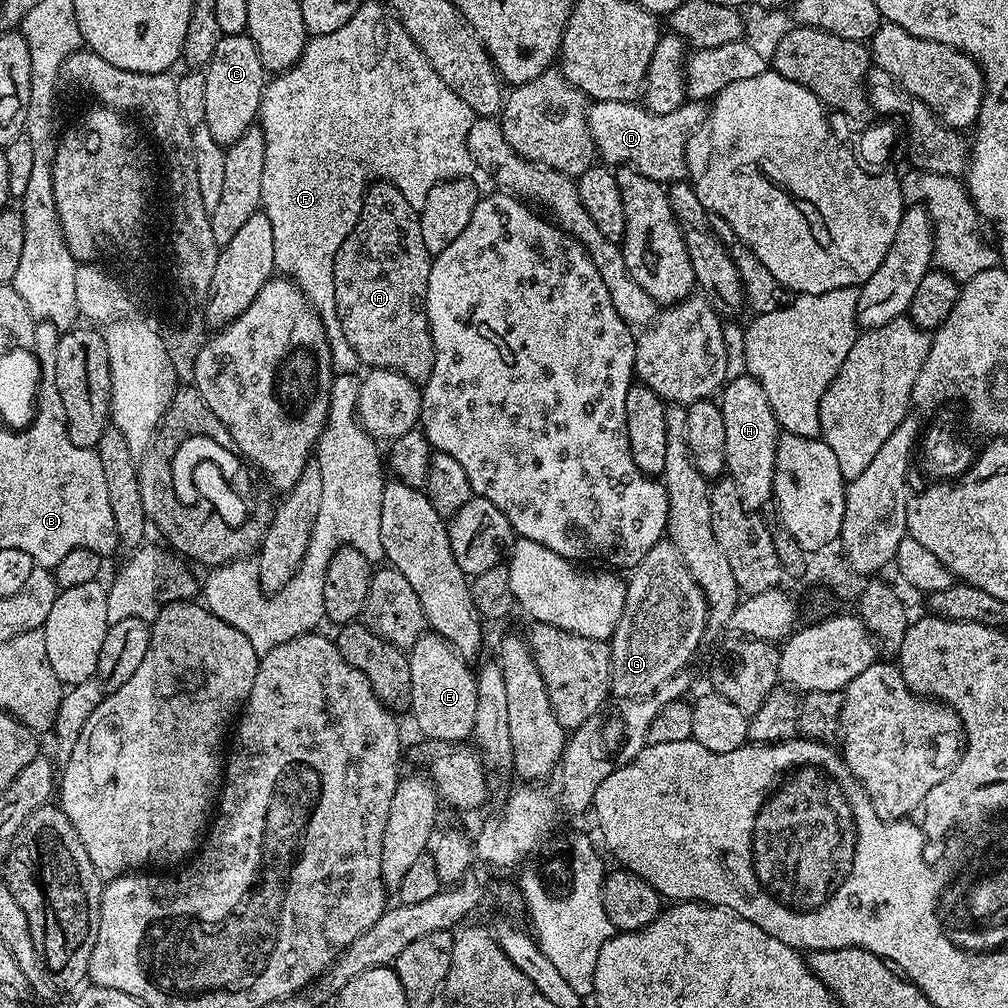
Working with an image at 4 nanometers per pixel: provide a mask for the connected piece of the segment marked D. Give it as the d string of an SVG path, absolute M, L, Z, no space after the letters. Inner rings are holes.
M606 102L588 104L588 125L599 159L608 166L627 166L662 185L680 182L688 175L686 146L696 127L704 121L705 105L686 102L670 114L654 114L639 103Z

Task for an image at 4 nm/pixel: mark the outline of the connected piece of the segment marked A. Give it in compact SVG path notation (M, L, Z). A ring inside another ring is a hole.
M385 180L369 184L368 191L364 194L364 205L360 216L356 219L356 225L346 238L346 242L342 242L342 246L334 258L334 306L338 310L338 322L342 322L342 334L346 334L346 342L350 342L354 354L358 354L361 365L367 366L369 369L389 368L410 378L418 386L423 385L430 378L430 374L434 370L436 355L434 354L434 342L426 310L426 294L428 293L433 259L433 253L426 250L426 242L422 242L419 211L414 206L410 206L410 202L406 202L406 198L402 198L402 190L398 190L393 184L386 183Z

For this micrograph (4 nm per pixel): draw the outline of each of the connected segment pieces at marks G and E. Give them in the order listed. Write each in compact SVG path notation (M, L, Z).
M661 542L653 546L631 569L626 583L626 602L622 606L622 618L618 618L618 626L614 630L610 647L612 649L612 679L610 692L613 697L626 700L638 700L642 696L649 696L666 678L685 667L684 663L696 652L700 639L704 636L704 627L710 624L710 605L704 592L694 582L688 565L682 562L678 550L671 542Z
M428 630L414 642L414 646L407 649L410 662L410 694L412 706L410 716L416 719L416 728L424 738L434 740L451 740L464 742L472 736L474 730L474 713L478 707L478 686L476 685L476 672L471 668L469 661L463 660L453 650L448 641Z

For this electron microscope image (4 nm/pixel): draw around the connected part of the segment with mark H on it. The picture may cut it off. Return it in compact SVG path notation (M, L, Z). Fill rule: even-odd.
M747 374L733 375L725 383L718 396L722 418L726 422L726 462L727 475L738 486L742 494L742 506L759 513L764 503L773 499L772 487L776 473L776 442L782 432L770 410L766 390L755 378Z

